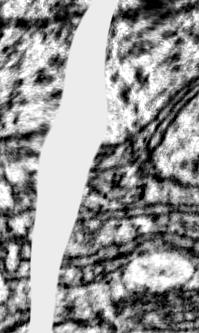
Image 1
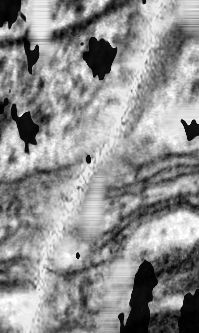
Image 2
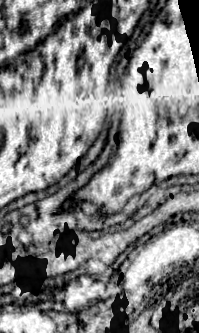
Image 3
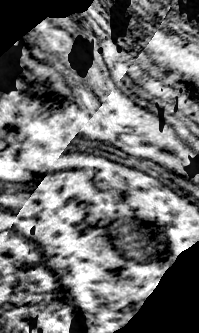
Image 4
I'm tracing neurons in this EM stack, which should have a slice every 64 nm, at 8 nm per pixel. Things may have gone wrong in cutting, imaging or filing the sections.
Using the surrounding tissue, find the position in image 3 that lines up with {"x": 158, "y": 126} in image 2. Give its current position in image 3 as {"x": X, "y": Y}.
{"x": 142, "y": 152}

